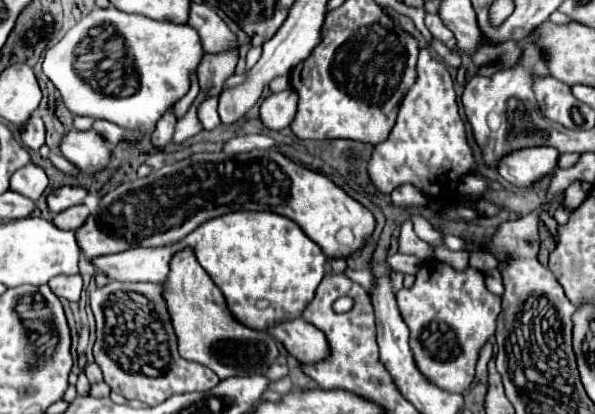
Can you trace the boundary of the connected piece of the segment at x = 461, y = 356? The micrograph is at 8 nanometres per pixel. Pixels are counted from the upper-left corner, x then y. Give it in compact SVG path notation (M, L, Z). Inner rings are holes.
M440 261L424 263L416 273L416 283L396 293L400 315L410 329L410 349L418 371L444 391L464 393L474 381L478 349L494 335L500 301L486 289L480 271L472 267L456 271Z

